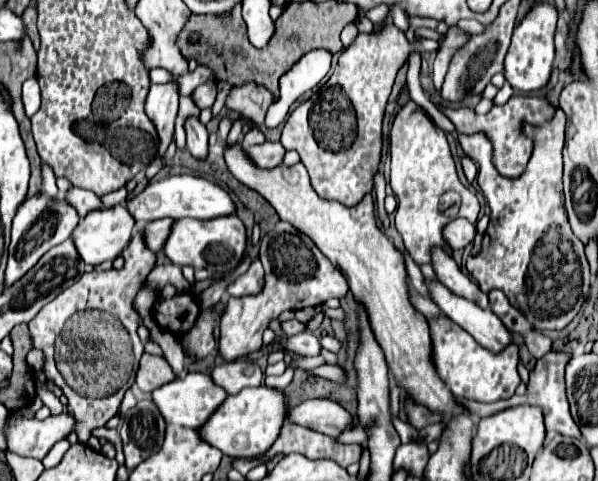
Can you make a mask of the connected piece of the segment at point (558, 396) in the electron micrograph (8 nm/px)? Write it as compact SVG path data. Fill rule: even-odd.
M550 351L536 361L536 367L530 373L530 383L528 383L528 403L536 405L544 411L544 419L546 419L548 429L556 429L560 435L565 437L582 439L580 427L574 423L574 419L570 415L570 406L566 401L566 391L564 391L564 367L566 367L568 359L570 359L568 353Z

